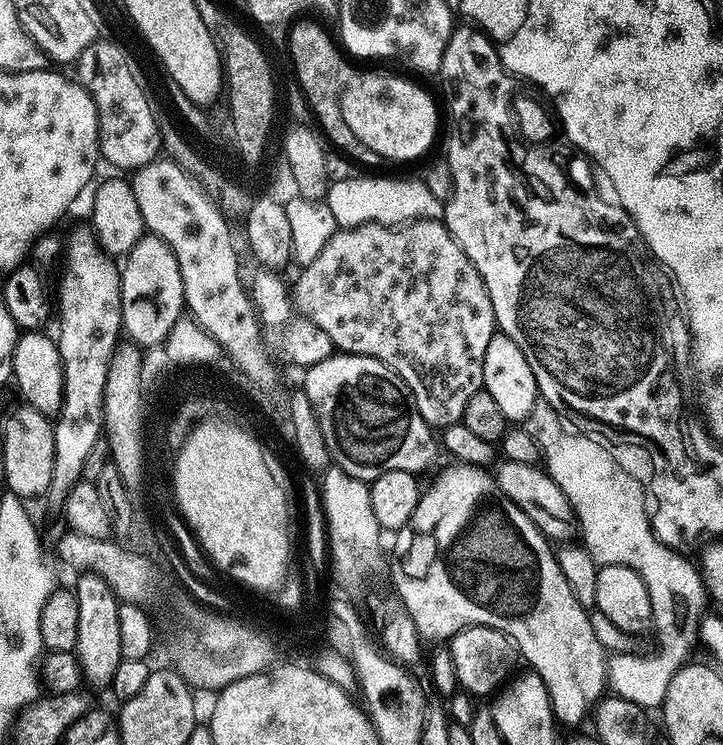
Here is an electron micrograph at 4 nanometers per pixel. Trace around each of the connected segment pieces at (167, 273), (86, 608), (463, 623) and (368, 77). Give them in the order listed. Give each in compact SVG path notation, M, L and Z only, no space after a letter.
M145 234L122 260L120 319L123 331L143 349L154 347L155 344L163 345L172 327L181 320L185 308L182 274L178 270L178 258L174 250L162 238Z
M80 574L76 577L74 591L78 598L78 642L76 659L80 661L80 674L85 685L107 689L115 676L122 659L118 638L118 610L121 602L112 588L95 574Z
M452 462L452 465L433 482L429 488L423 489L418 506L414 510L412 517L408 519L407 530L400 530L395 533L396 536L396 564L391 565L390 580L396 590L394 592L400 595L403 611L408 613L408 617L414 622L418 630L421 641L444 640L451 641L456 633L463 628L470 628L472 625L486 626L499 632L505 632L515 643L519 655L528 659L527 667L533 672L537 672L542 678L542 682L548 687L548 697L552 699L552 714L557 721L564 724L576 724L584 715L589 715L590 709L596 704L606 692L606 655L600 649L600 640L596 637L596 632L592 629L592 620L589 613L574 598L566 578L556 561L556 552L554 548L548 545L548 540L543 536L541 525L536 524L523 512L507 494L500 489L495 475L483 467L476 467L472 464Z
M364 72L361 76L354 76L345 83L340 96L346 126L350 126L356 137L385 161L418 159L436 140L436 104L428 97L427 90L404 76L391 76L388 72Z

